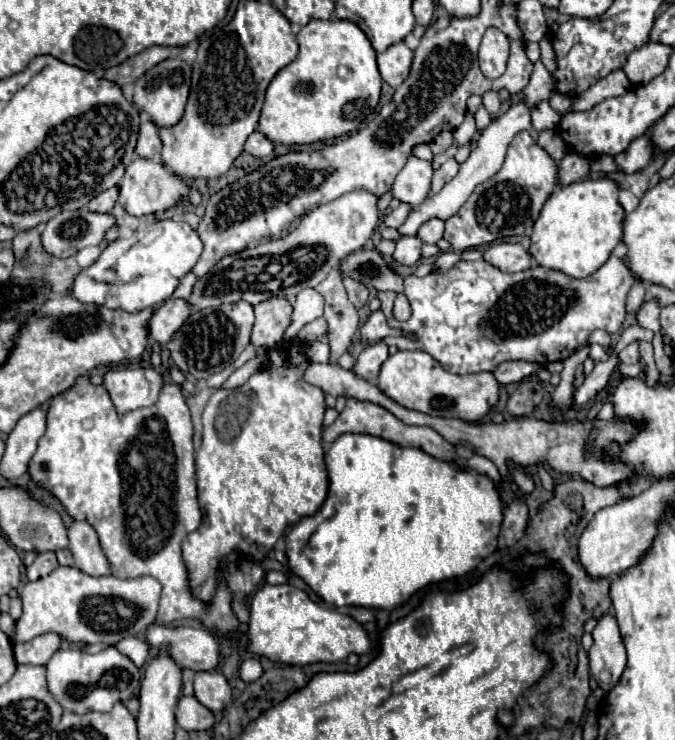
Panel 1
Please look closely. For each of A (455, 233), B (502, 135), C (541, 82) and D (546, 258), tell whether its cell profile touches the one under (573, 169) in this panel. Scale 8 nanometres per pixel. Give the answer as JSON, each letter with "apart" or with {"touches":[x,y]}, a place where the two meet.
{"A":{"touches":[557,174]},"B":"apart","C":"apart","D":{"touches":[573,182]}}

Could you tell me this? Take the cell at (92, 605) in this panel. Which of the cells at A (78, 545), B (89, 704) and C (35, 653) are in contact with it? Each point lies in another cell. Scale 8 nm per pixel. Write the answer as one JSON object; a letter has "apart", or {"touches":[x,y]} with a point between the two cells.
{"A":{"touches":[89,574]},"B":{"touches":[74,645]},"C":{"touches":[40,635]}}

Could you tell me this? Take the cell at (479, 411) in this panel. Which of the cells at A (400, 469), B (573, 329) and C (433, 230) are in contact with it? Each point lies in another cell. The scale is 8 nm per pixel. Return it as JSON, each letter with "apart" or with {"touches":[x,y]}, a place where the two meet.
{"A":"apart","B":{"touches":[441,365]},"C":"apart"}

